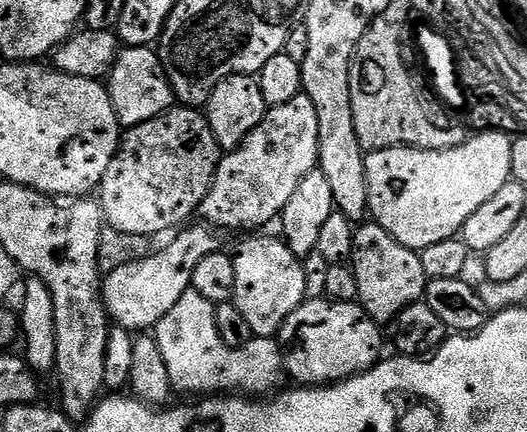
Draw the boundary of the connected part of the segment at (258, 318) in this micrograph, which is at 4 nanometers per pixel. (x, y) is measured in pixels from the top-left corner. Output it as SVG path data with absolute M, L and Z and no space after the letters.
M279 236L276 237L252 237L237 252L234 257L234 295L232 301L242 311L246 323L250 323L253 334L257 338L272 337L279 334L280 329L284 326L284 321L289 315L296 310L298 298L292 288L295 287L296 281L292 276L297 275L298 269L288 265L289 251L287 245Z

